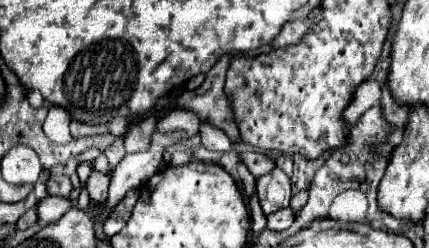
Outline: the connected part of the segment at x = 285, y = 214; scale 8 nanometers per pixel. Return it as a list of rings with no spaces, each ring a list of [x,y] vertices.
[[[290,208],[268,214],[266,218],[268,218],[268,230],[274,230],[274,232],[282,232],[282,230],[290,228],[290,224],[294,222],[294,214],[292,214]]]

